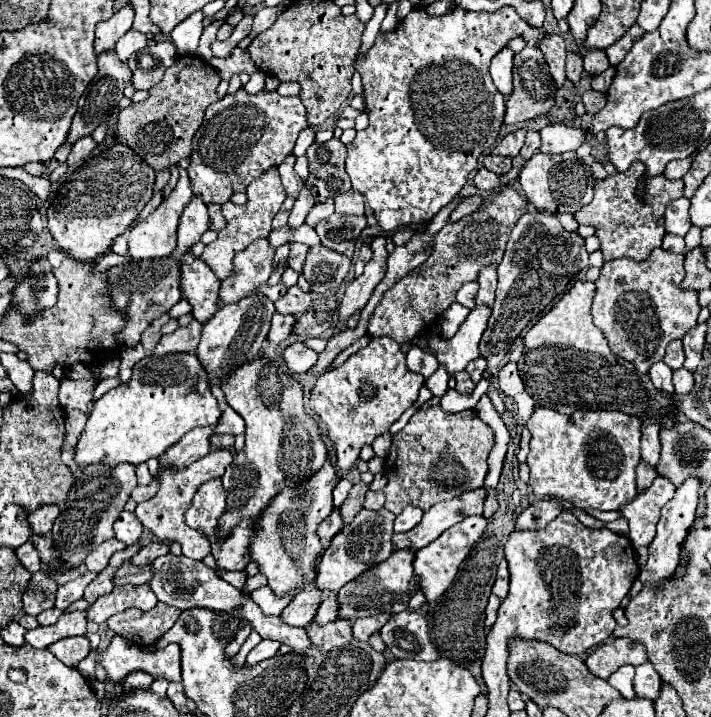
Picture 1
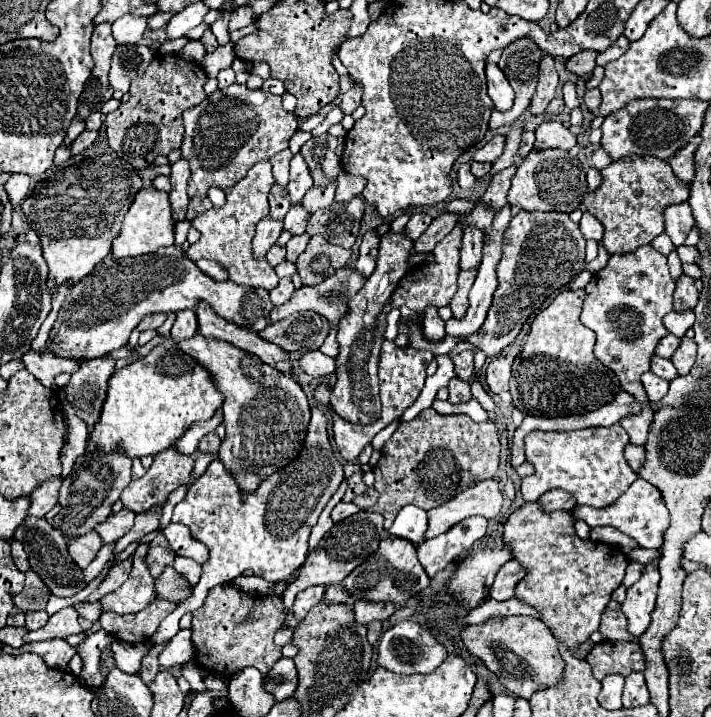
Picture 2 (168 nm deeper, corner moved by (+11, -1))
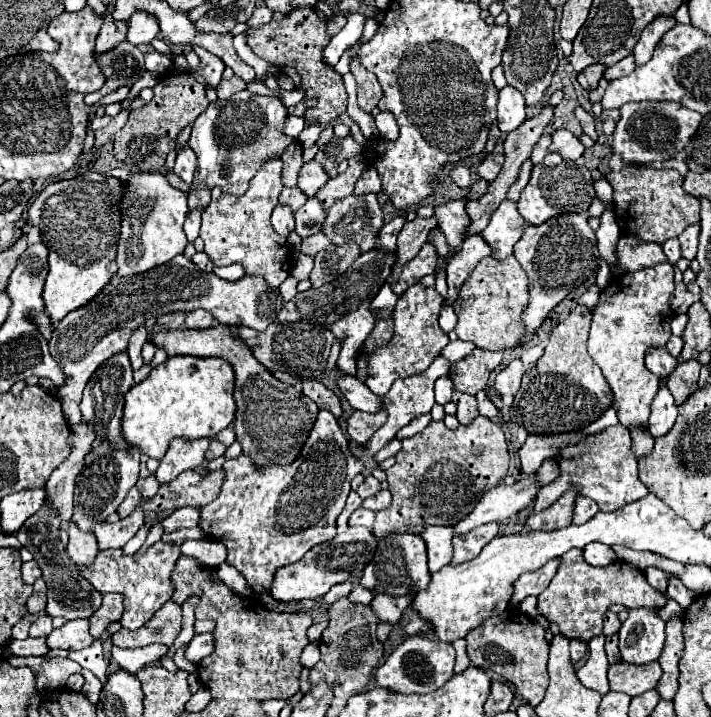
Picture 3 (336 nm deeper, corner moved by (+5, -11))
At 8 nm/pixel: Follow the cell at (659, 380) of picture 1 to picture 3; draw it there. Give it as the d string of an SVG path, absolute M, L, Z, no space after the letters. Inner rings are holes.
M665 385L659 387L653 403L651 403L651 417L649 417L649 433L653 437L665 435L673 423L677 419L677 405L675 399L671 395L671 391L667 391Z

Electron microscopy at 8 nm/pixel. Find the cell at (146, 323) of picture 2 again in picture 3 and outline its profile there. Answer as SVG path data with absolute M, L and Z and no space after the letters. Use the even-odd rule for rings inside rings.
M169 313L169 315L163 315L157 319L157 325L159 327L165 327L169 331L175 331L175 329L181 329L183 323L185 323L185 313Z

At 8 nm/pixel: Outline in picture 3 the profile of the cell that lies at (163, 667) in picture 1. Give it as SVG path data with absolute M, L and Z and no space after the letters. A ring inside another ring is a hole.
M203 633L203 635L195 635L191 639L191 643L185 649L185 659L191 663L199 663L199 659L207 657L213 651L213 635L211 633Z

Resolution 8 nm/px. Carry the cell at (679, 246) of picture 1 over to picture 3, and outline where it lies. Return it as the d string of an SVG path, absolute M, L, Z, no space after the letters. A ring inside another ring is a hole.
M669 239L667 243L663 243L663 253L667 257L667 261L671 265L675 265L681 259L681 249L679 249L679 241L677 239Z

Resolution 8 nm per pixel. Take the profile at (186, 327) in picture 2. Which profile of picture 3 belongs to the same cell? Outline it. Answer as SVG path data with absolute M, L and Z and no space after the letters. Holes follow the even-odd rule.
M197 309L197 311L191 311L185 319L185 327L187 329L209 329L211 325L215 325L215 319L209 311L203 311L203 309Z

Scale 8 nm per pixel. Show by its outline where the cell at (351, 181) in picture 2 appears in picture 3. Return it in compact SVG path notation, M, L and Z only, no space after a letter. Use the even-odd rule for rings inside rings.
M373 167L365 169L361 179L355 183L353 195L365 195L365 193L379 193L381 191L381 179Z

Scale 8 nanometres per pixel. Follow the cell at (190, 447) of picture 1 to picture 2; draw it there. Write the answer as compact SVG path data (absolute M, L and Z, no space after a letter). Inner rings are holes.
M173 447L157 453L153 465L147 469L145 477L131 481L121 493L125 509L143 513L153 505L167 501L169 493L181 485L193 485L195 459L191 455L181 455Z

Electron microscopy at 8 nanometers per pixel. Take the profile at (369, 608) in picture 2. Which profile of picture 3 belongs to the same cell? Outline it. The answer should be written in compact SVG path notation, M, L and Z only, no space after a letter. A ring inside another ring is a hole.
M375 595L369 607L377 615L379 623L391 623L391 625L395 625L401 619L403 611L409 607L409 603L411 603L411 597L395 599L391 595Z

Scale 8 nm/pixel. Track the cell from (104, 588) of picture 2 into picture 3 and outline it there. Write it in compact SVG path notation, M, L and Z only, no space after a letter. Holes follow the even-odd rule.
M105 593L101 607L89 619L89 623L91 623L89 633L95 639L99 639L111 621L121 619L121 613L123 613L123 595L121 593Z

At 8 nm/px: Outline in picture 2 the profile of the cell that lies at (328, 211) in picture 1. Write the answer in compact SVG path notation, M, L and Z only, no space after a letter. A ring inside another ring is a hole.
M337 181L323 185L323 187L313 185L303 197L303 207L309 209L309 213L315 213L321 207L329 207L335 199L335 189L337 189Z

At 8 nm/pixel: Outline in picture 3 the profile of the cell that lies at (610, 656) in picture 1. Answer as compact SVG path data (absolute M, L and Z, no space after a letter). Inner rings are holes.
M619 661L609 667L607 679L611 691L621 691L631 697L637 697L649 689L655 689L661 673L663 671L657 661L651 661L647 665L631 665Z

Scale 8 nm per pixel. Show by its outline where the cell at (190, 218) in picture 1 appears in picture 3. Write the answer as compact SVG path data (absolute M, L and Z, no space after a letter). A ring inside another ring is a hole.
M183 147L177 155L177 161L175 161L175 175L179 175L183 181L193 181L195 177L195 167L197 167L197 159L195 159L195 153L187 147Z

